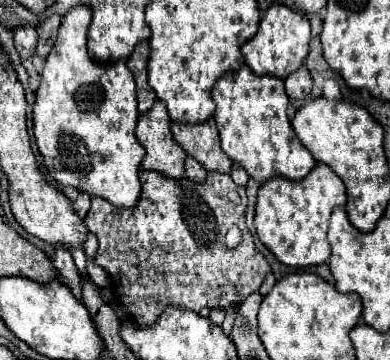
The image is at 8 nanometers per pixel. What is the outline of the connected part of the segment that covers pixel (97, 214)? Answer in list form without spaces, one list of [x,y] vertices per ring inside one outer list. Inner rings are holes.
[[[142,171],[140,173],[140,181],[142,181],[142,193],[140,193],[140,199],[138,199],[138,205],[132,207],[132,209],[120,209],[120,207],[114,207],[112,203],[108,203],[106,199],[98,199],[98,197],[92,197],[92,207],[84,219],[86,227],[96,235],[98,239],[98,253],[96,253],[96,259],[94,263],[100,265],[102,269],[108,271],[110,279],[112,279],[112,289],[118,297],[118,301],[128,309],[130,317],[134,319],[136,325],[144,327],[144,325],[152,325],[162,313],[166,307],[178,307],[178,309],[190,309],[190,311],[200,311],[202,307],[208,307],[208,309],[228,309],[228,307],[234,307],[234,305],[240,305],[244,303],[244,299],[250,295],[250,293],[256,293],[260,289],[260,285],[264,283],[264,277],[270,273],[270,265],[268,261],[256,251],[256,245],[254,245],[254,239],[244,223],[244,211],[246,211],[246,189],[244,187],[238,187],[230,175],[226,173],[210,173],[208,179],[204,183],[194,183],[192,179],[180,179],[180,181],[174,181],[170,177],[164,177],[160,173],[154,173],[154,171]],[[228,191],[236,191],[240,195],[240,203],[234,205],[230,199],[228,199]],[[236,225],[240,231],[242,231],[242,241],[238,247],[234,249],[228,249],[226,247],[226,233],[228,229]]]

